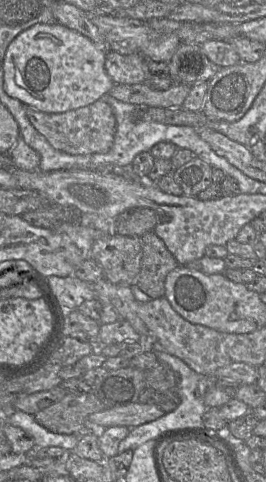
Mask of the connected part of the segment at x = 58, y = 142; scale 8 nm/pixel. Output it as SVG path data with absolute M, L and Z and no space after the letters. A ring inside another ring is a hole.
M106 98L64 113L46 113L25 105L26 114L32 125L46 137L57 150L71 155L87 155L108 152L115 139L117 121Z

